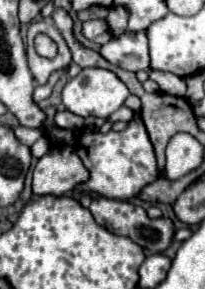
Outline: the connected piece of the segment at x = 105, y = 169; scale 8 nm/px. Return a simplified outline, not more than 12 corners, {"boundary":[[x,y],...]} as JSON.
{"boundary":[[142,119],[84,129],[76,153],[90,179],[76,191],[126,201],[158,177]]}

